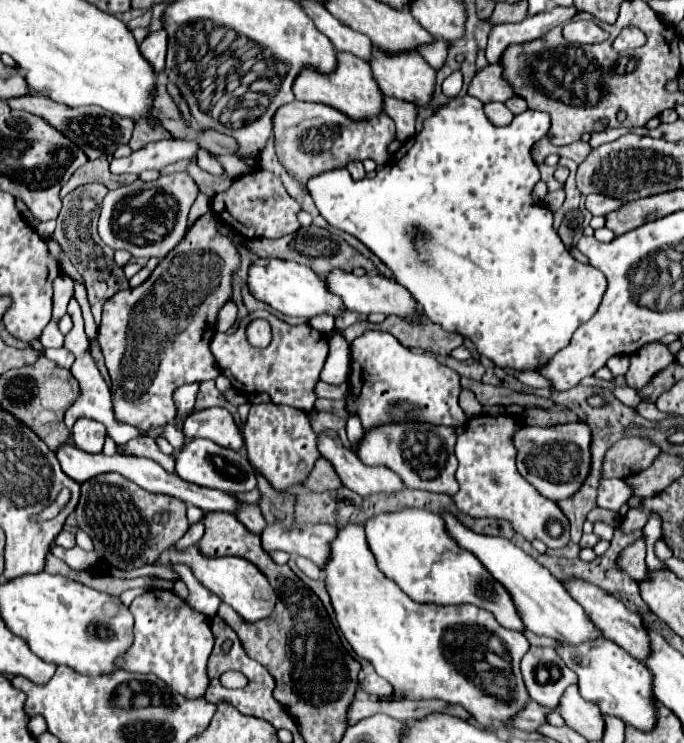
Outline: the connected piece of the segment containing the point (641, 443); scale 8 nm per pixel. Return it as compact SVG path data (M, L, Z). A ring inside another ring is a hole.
M624 436L616 442L604 460L604 478L628 478L646 470L656 456L660 454L658 446L646 438L628 438Z

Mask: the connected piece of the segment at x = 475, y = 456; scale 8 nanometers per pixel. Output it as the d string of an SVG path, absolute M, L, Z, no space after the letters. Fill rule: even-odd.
M478 414L466 422L464 432L456 442L456 458L458 470L456 480L460 484L458 494L454 496L454 504L462 514L472 518L502 518L512 524L514 532L522 534L528 542L542 540L548 548L564 548L570 540L570 522L562 508L542 496L526 478L516 470L516 446L514 434L522 426L522 420L512 414L490 416ZM552 522L562 524L562 534L552 536L548 526Z

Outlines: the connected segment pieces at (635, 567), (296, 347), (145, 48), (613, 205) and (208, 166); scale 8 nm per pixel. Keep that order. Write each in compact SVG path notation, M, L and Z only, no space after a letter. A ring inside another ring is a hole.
M644 536L640 540L636 540L634 544L626 546L618 558L616 558L616 566L620 568L620 572L628 574L634 580L642 580L646 576L646 564L644 564L644 556L646 556L646 540Z
M250 312L250 318L262 318L272 326L274 338L270 346L256 348L248 342L246 336L246 320L240 322L240 328L234 334L222 334L216 332L212 338L210 350L220 366L220 372L232 382L232 386L240 392L254 394L254 392L266 392L270 394L272 402L286 404L292 408L300 408L304 412L310 412L314 408L314 384L318 382L320 370L328 356L328 344L320 338L320 332L312 330L308 324L290 326L276 318L270 312Z
M164 28L156 30L156 32L150 32L140 44L142 56L146 56L146 60L156 68L156 72L164 70L166 48L168 48L168 32Z
M590 194L586 196L586 208L592 212L592 216L604 216L620 206L620 200L612 200L608 196L600 194Z
M198 150L198 166L202 168L202 170L206 170L206 172L210 172L210 174L214 174L214 176L220 176L224 170L222 170L222 166L208 154L208 150Z

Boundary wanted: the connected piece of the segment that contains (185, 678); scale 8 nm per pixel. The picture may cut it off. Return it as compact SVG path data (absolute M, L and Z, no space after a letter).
M148 590L146 594L132 600L130 612L134 616L134 644L128 656L120 660L124 670L154 674L182 696L202 696L208 688L206 660L214 644L210 618L194 610L172 590Z

